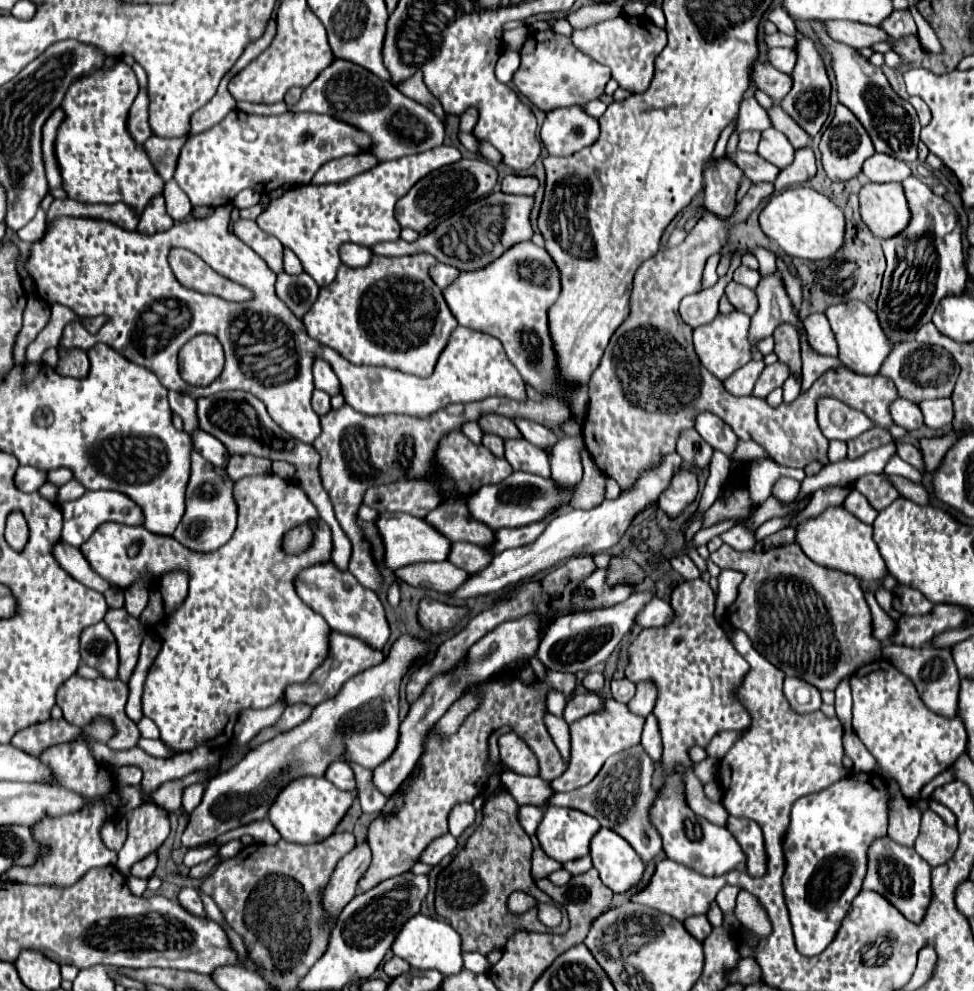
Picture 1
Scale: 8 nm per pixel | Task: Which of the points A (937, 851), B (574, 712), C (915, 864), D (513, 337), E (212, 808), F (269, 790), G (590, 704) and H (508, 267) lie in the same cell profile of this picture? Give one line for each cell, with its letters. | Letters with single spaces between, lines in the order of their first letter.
A
B G
C
D H
E F

